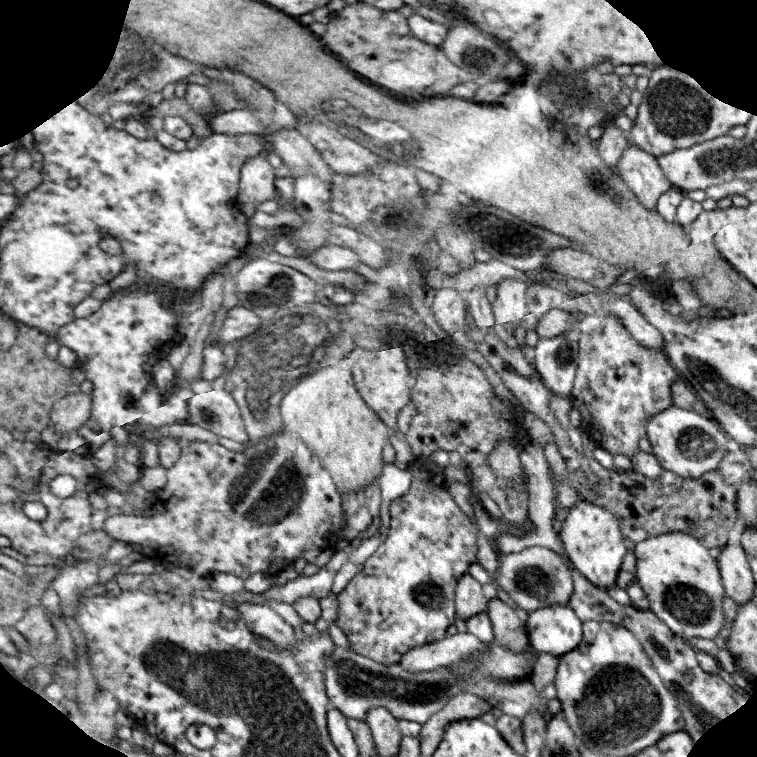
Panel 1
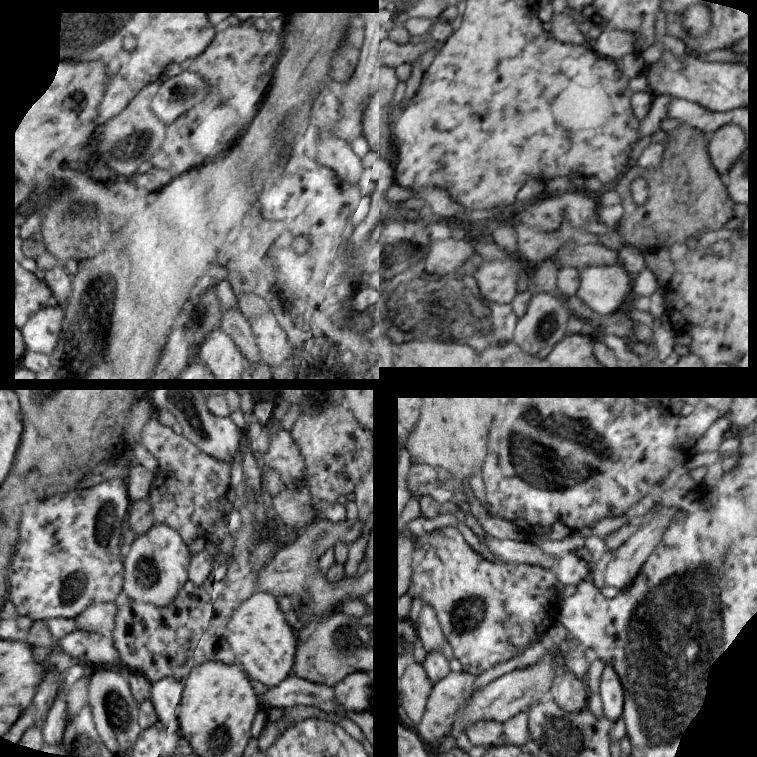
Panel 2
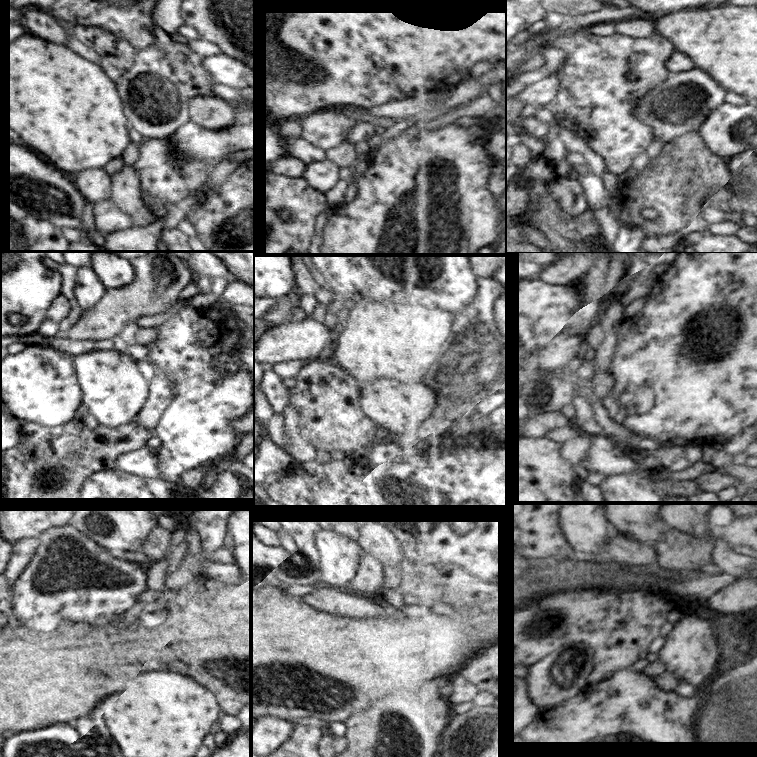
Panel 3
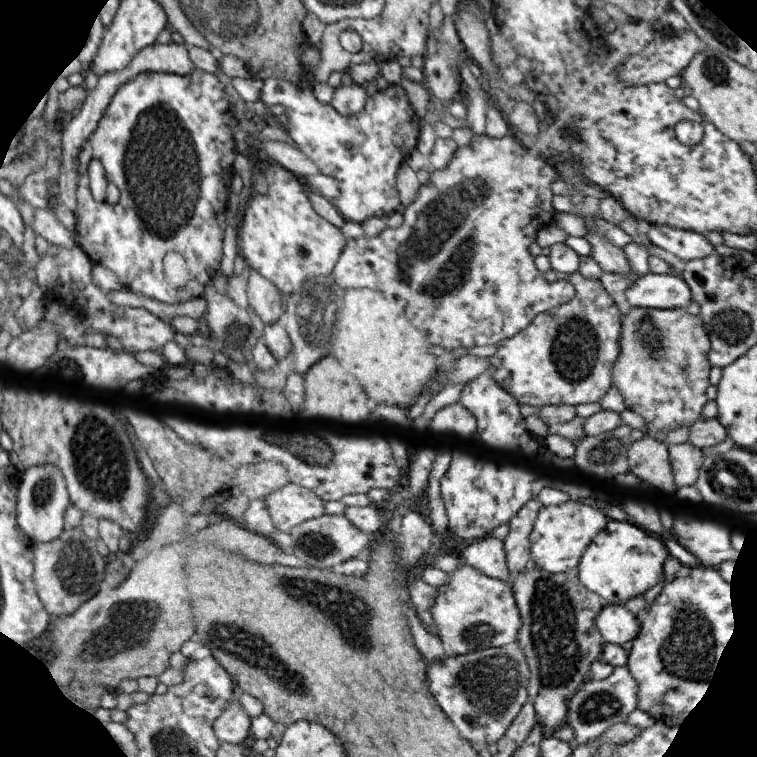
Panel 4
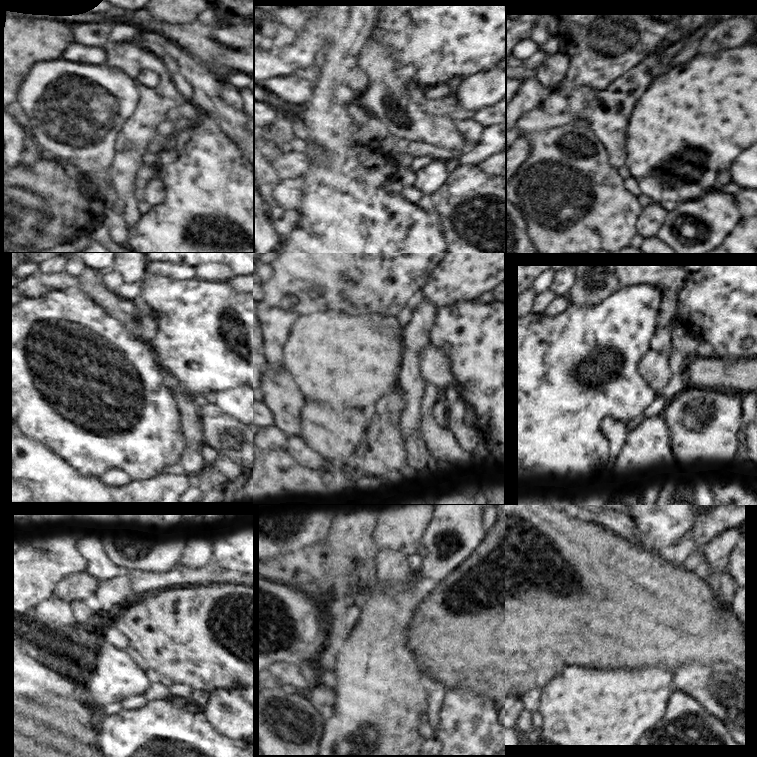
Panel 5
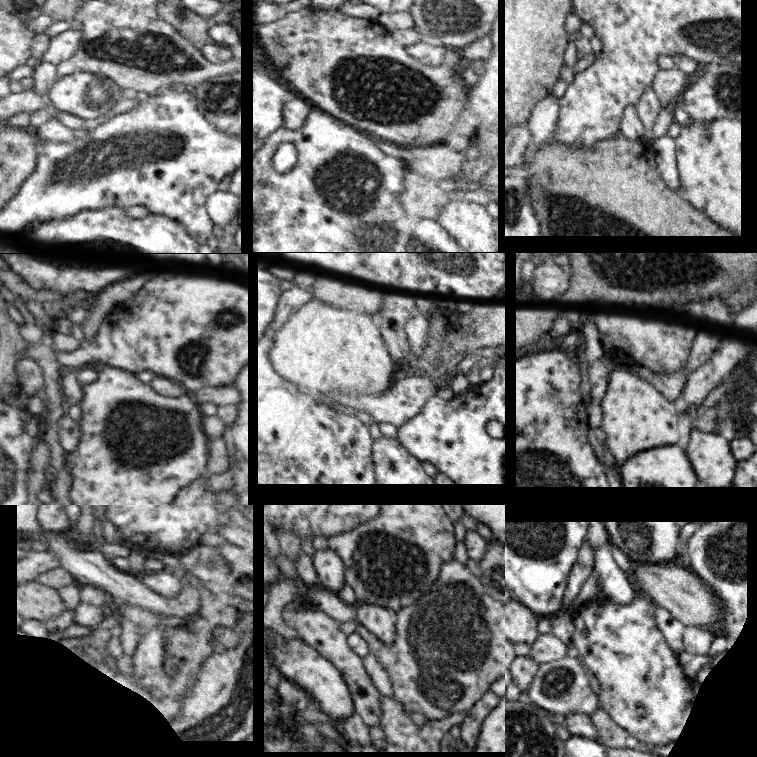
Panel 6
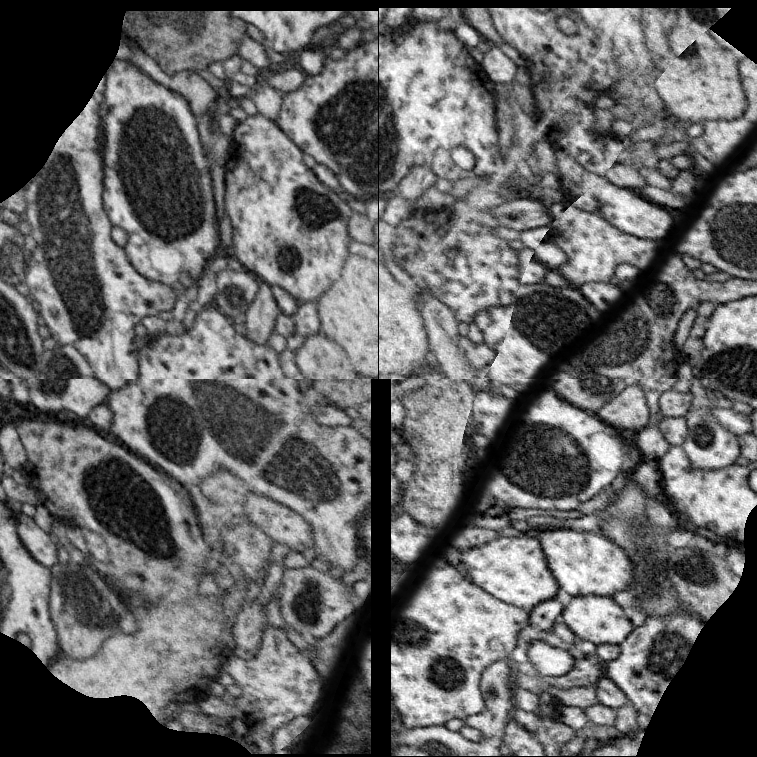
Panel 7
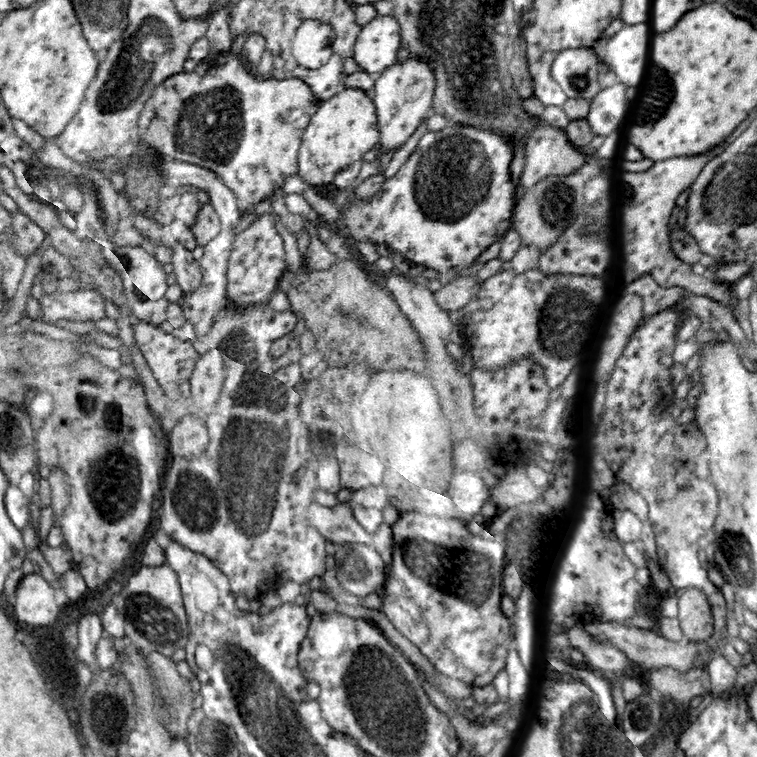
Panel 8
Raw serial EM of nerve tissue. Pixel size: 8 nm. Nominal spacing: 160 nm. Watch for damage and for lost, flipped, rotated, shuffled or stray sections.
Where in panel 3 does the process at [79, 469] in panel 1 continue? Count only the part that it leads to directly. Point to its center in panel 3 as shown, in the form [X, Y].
[599, 97]

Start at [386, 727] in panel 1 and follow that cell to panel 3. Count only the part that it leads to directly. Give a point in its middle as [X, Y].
[210, 112]

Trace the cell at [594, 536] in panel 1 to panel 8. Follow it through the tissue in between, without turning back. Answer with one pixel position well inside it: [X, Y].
[342, 131]

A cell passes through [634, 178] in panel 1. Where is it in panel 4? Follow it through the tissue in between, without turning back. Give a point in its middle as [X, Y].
[233, 725]

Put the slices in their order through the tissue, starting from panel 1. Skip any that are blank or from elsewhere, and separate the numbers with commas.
1, 2, 3, 4, 5, 6, 7, 8

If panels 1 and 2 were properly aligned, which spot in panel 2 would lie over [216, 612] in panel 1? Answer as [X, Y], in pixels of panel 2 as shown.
[659, 535]

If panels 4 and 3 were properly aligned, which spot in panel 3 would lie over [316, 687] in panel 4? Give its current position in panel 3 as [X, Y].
[218, 663]

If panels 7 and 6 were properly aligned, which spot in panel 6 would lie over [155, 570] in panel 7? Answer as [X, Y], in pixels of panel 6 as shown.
[453, 86]

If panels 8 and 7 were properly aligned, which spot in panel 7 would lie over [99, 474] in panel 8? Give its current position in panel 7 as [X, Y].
[119, 517]

